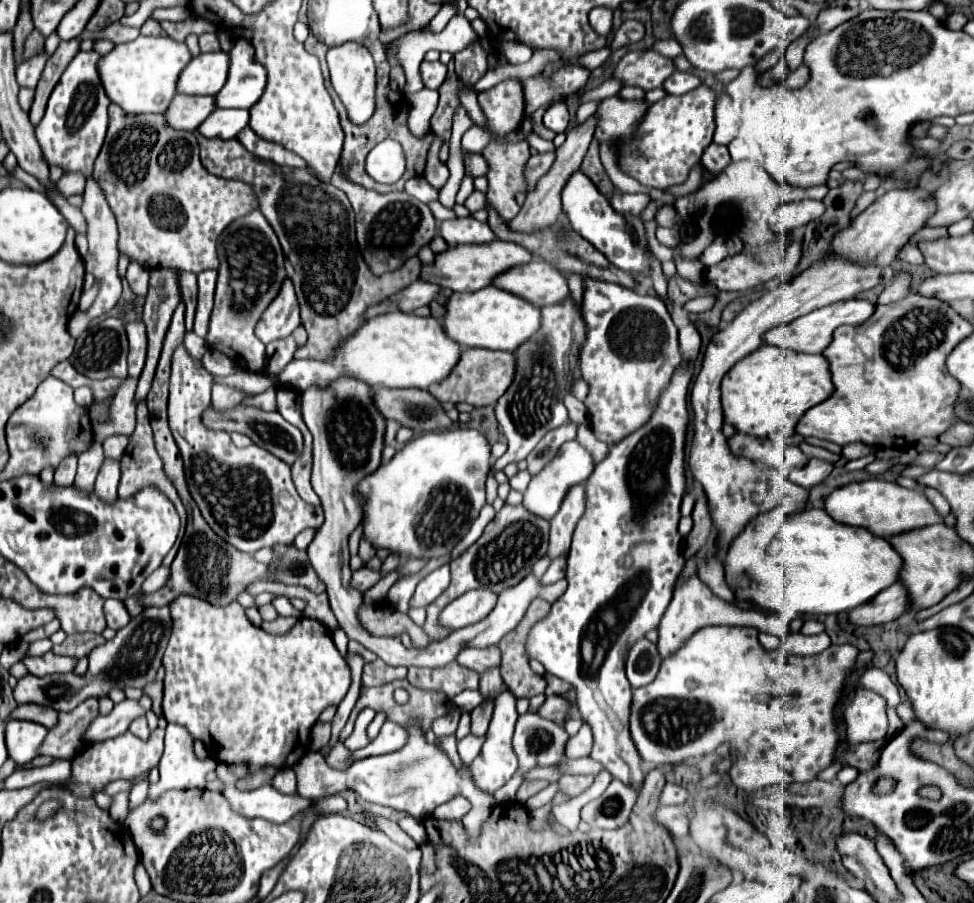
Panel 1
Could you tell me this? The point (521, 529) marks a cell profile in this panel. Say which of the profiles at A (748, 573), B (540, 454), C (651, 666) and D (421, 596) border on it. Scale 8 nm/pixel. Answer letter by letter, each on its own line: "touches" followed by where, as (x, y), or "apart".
A: apart
B: apart
C: apart
D: touches (445, 588)

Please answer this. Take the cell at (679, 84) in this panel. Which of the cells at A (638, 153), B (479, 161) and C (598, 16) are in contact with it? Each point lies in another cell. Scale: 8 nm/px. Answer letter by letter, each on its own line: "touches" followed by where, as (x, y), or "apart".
A: touches (685, 92)
B: apart
C: apart

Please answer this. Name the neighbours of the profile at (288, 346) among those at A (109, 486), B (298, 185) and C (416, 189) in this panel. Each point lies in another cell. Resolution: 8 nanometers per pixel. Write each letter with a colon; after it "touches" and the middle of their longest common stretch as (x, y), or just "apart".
A: apart
B: touches (304, 343)
C: apart

